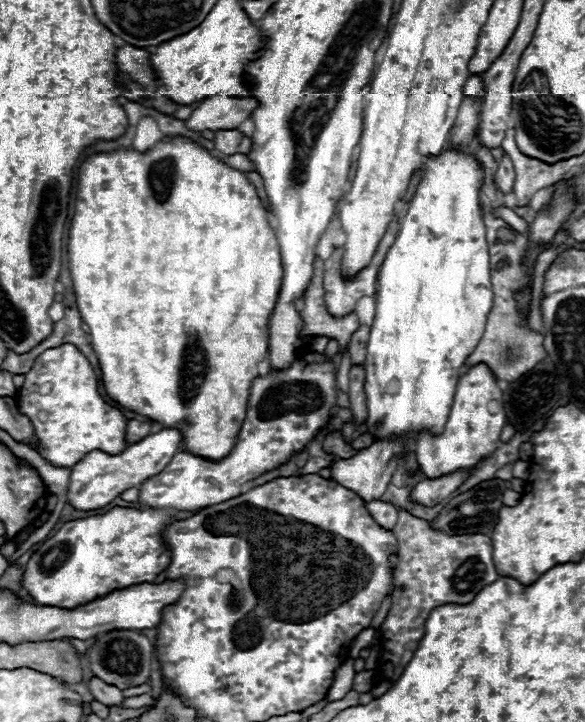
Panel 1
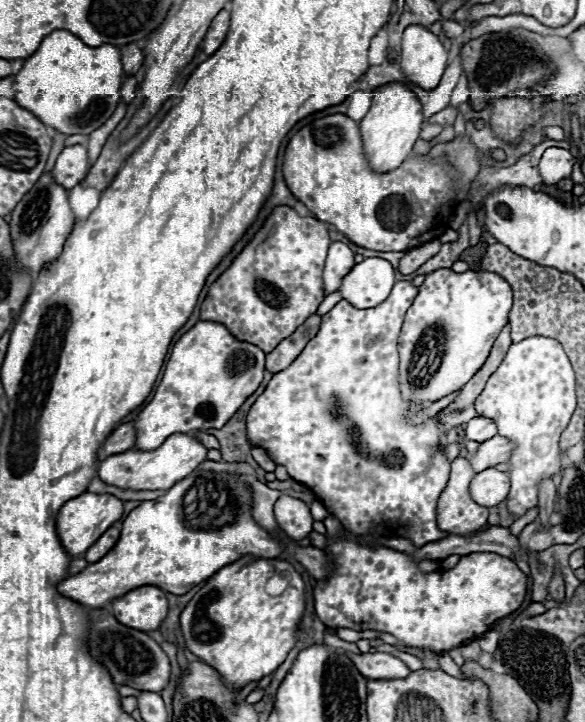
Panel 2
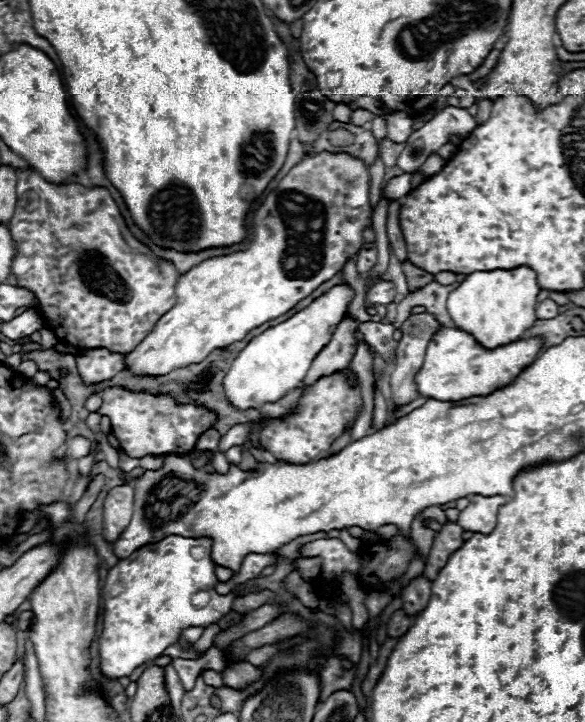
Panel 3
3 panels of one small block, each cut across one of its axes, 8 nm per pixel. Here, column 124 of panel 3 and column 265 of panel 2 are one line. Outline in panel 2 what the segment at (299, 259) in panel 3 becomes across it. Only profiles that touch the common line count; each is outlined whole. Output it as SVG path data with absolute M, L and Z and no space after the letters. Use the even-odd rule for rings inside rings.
M200 320L172 348L164 376L152 402L134 420L138 450L154 450L172 434L220 428L244 400L256 392L264 376L266 354L246 342L238 342L224 324Z

